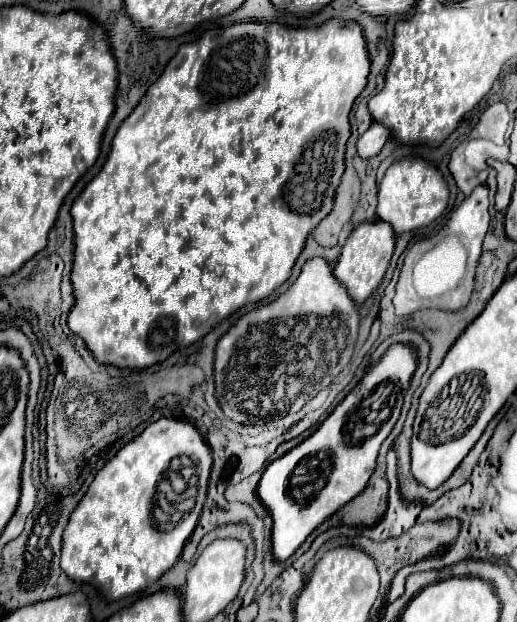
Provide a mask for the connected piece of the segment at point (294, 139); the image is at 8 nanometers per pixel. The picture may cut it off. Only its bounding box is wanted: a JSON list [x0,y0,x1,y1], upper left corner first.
[69,18,371,368]

